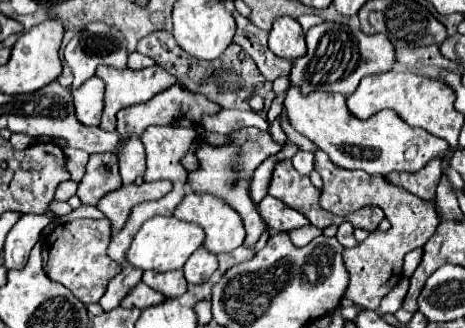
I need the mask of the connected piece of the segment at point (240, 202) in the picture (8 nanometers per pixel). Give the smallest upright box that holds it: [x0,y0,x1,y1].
[187,128,281,246]

